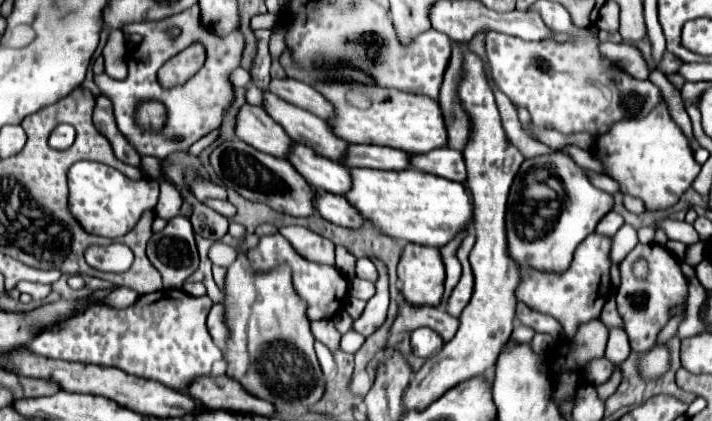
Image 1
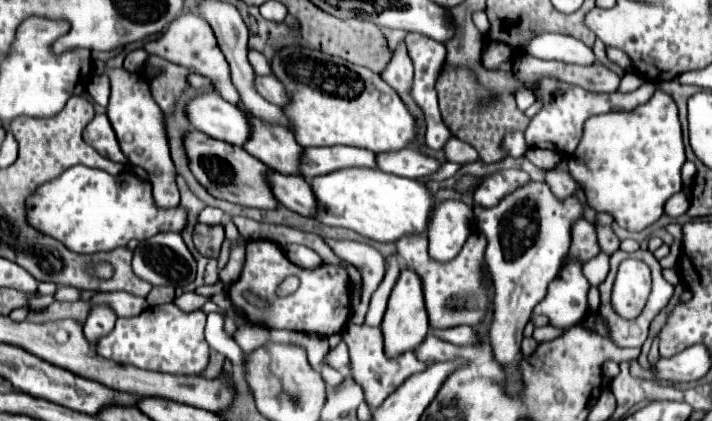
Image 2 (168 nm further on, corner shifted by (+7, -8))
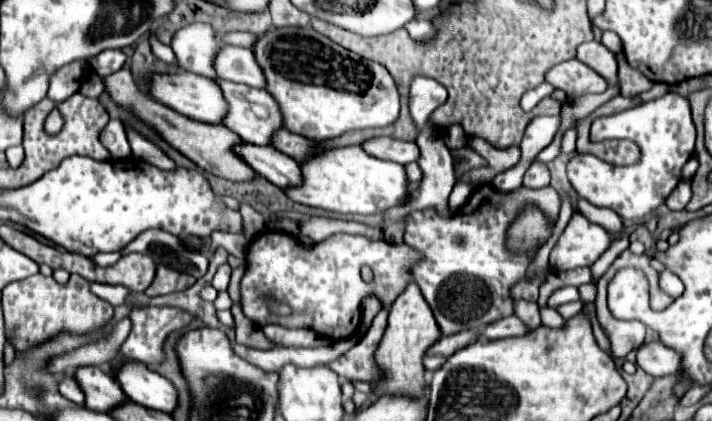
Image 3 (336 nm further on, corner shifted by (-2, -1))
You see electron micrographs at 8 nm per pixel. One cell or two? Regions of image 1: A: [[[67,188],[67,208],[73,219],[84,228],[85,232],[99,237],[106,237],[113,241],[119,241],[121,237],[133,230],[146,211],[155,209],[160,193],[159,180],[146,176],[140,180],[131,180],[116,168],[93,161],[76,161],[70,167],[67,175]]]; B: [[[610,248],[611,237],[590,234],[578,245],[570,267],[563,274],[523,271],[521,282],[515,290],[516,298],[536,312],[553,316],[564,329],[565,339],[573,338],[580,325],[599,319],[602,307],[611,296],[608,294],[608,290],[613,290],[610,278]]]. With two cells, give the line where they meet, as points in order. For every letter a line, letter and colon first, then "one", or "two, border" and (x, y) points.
A: one
B: one

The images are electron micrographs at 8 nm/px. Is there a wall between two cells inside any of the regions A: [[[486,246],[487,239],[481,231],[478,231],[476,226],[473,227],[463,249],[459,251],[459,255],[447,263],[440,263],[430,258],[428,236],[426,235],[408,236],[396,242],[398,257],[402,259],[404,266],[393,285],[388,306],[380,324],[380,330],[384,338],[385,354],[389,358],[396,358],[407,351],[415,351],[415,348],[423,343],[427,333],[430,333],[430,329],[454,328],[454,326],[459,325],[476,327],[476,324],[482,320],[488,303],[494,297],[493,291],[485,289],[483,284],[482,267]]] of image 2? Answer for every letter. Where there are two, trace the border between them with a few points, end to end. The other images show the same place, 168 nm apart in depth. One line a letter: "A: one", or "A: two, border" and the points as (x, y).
A: two, border (404, 266), (412, 269), (422, 281), (424, 305), (430, 328)

